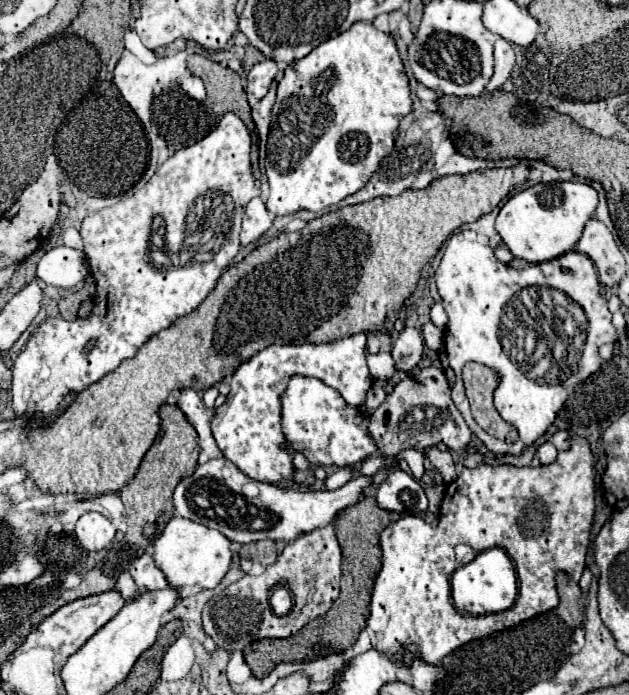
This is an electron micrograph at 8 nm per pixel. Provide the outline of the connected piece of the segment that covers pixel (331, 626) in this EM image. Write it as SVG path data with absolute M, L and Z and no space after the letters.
M364 496L358 504L354 506L348 506L342 516L336 518L334 526L336 526L336 536L340 540L340 546L342 546L342 592L340 592L340 598L336 600L336 604L320 618L308 622L296 636L292 638L284 638L284 640L258 640L258 642L252 642L250 648L244 650L244 660L246 664L250 666L252 670L252 676L256 678L264 678L268 676L276 664L282 664L282 662L312 662L316 658L324 658L320 656L320 650L312 650L312 648L322 648L322 650L334 650L334 652L344 652L348 650L356 640L358 640L358 634L360 630L366 626L366 620L368 620L368 606L370 606L370 596L372 596L372 586L374 586L374 580L380 572L380 558L382 558L382 552L380 552L380 532L396 522L400 518L398 512L388 512L388 510L382 510L378 508L376 504L376 498L374 496Z

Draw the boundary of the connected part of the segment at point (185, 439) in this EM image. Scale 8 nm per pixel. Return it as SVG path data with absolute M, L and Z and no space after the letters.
M164 404L160 408L160 416L162 416L162 428L154 446L144 456L136 478L120 492L120 498L126 508L126 520L128 520L126 542L140 546L144 550L154 542L154 538L160 536L164 524L168 524L168 520L172 518L174 512L172 492L182 478L190 476L196 470L198 454L200 454L196 428L192 428L192 424L184 420L184 412L180 412L180 408Z

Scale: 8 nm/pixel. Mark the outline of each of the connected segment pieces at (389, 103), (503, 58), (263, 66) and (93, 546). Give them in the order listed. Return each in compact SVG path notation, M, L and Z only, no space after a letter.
M356 22L352 24L346 32L326 40L324 44L320 44L318 48L314 48L308 56L304 56L304 60L296 60L292 64L288 64L288 68L284 70L282 80L278 82L278 96L276 96L276 104L272 108L272 126L270 126L270 136L268 136L268 146L266 146L266 176L270 182L270 196L266 200L266 208L270 212L272 218L276 216L288 216L288 214L296 214L300 210L310 210L310 212L320 212L328 206L338 204L340 200L344 200L346 196L358 192L372 176L372 172L380 166L382 158L386 154L392 152L394 148L394 134L398 128L398 122L412 110L412 100L410 100L410 88L408 88L408 78L404 74L404 66L402 60L398 56L396 44L392 40L390 34L380 32L378 28L374 28L374 24L370 22Z
M498 38L496 44L494 44L494 76L490 78L486 90L490 90L490 92L498 90L510 78L514 60L516 60L514 44L510 44L504 38Z
M264 60L258 62L250 72L248 72L248 92L252 92L256 98L264 98L270 82L274 80L278 72L278 66L274 60Z
M88 512L76 522L76 538L86 552L104 550L114 540L114 534L112 522L98 512Z

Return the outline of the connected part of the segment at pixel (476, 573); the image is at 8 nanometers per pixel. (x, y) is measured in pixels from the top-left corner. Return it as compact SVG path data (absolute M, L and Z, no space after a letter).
M490 548L480 554L466 566L460 566L452 574L452 598L454 606L462 614L496 614L508 610L518 596L516 570L508 554L500 548Z

